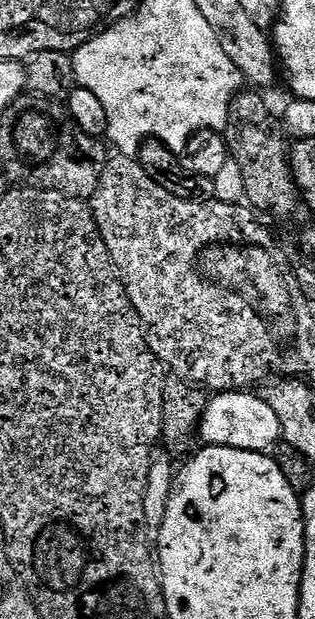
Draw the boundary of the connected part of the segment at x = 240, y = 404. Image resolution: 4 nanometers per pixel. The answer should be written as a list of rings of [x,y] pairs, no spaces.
[[[240,390],[212,395],[197,424],[200,434],[203,435],[202,443],[217,448],[270,453],[270,448],[275,443],[280,443],[283,427],[277,414],[273,414],[273,406],[269,406],[262,395],[254,396],[255,394],[251,390]]]

